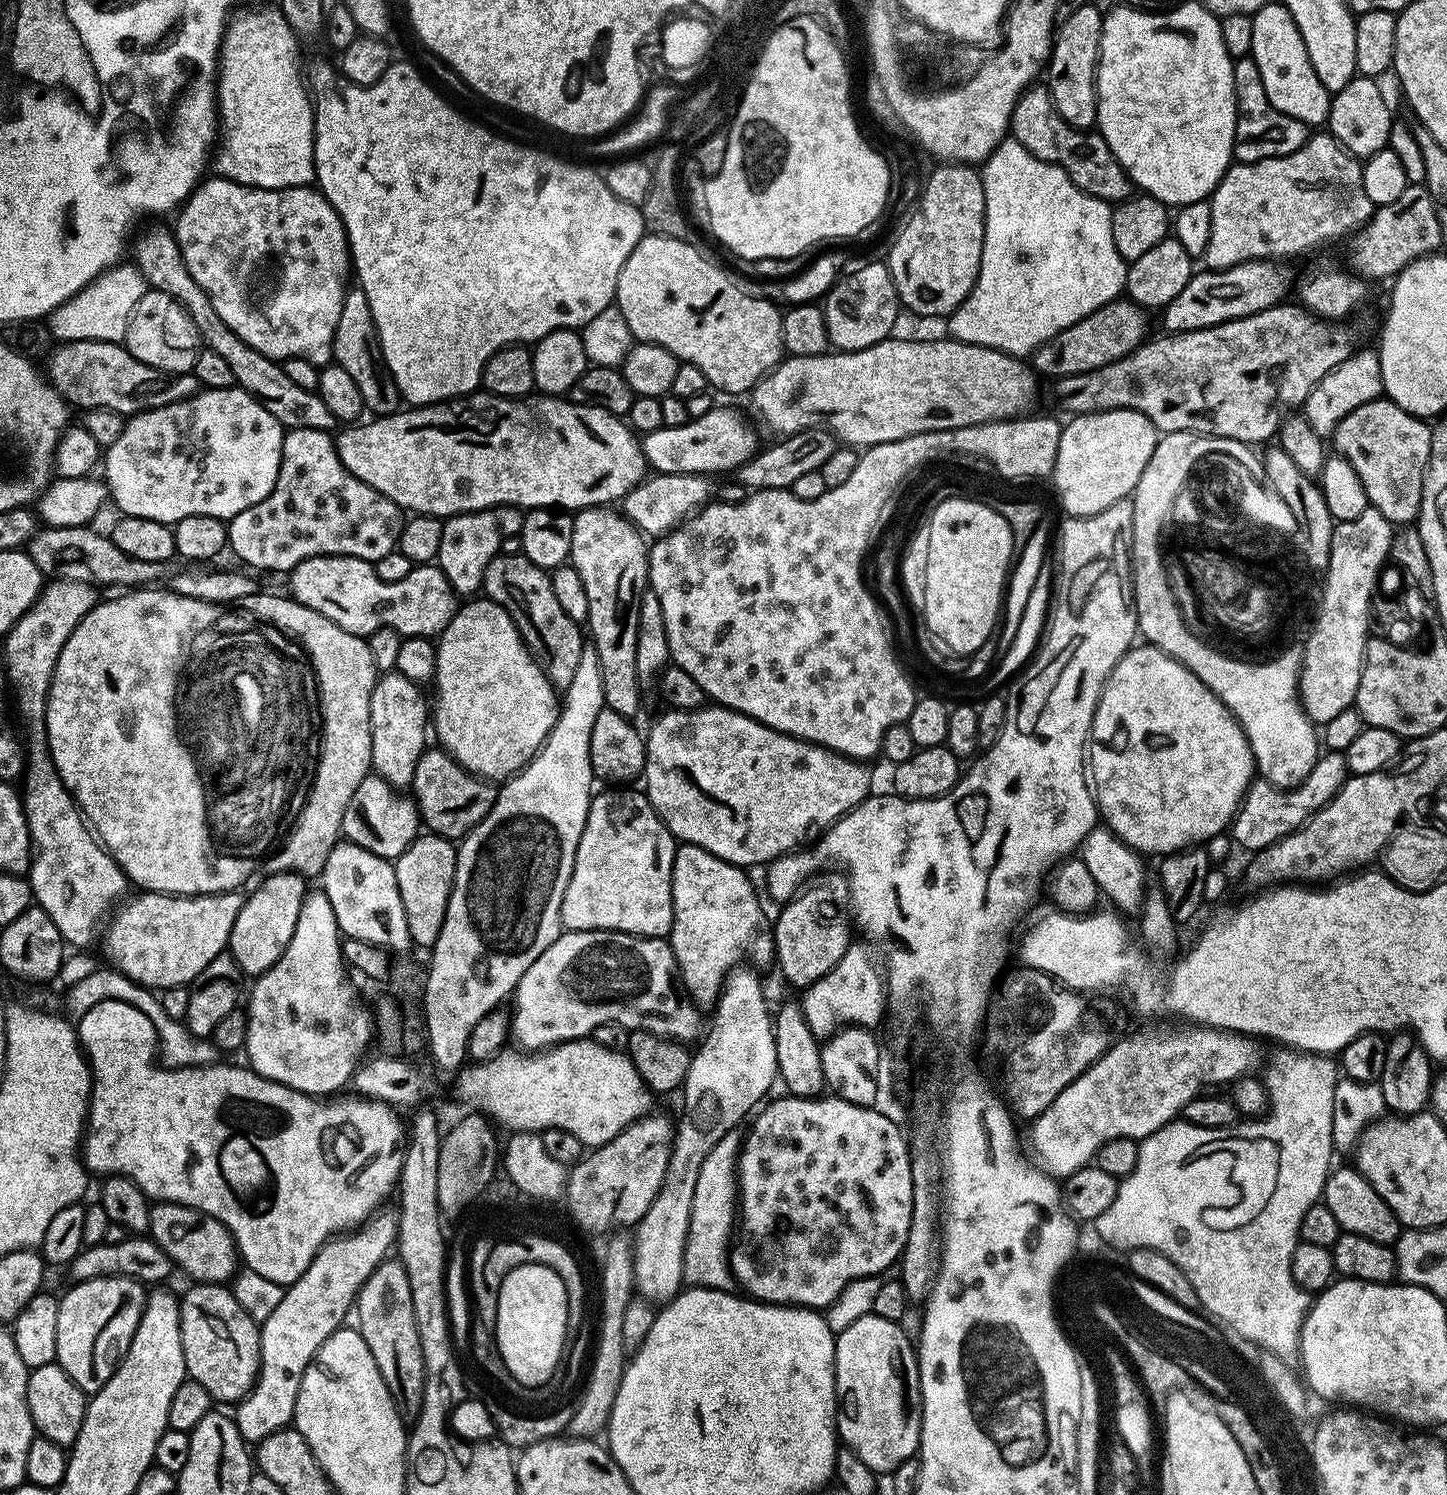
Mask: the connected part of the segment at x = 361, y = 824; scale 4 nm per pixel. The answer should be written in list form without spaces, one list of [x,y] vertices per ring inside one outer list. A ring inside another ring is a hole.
[[[369,774],[362,778],[358,790],[354,790],[346,806],[346,814],[342,814],[340,830],[347,843],[357,844],[362,850],[370,850],[370,854],[395,862],[421,835],[422,821],[411,795],[392,788],[390,782],[380,776]]]

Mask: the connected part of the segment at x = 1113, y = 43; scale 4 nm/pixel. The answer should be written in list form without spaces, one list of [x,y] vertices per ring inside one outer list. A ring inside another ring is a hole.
[[[1199,2],[1180,4],[1169,12],[1139,12],[1136,8],[1116,8],[1104,17],[1104,29],[1100,39],[1100,59],[1096,65],[1096,124],[1104,141],[1110,146],[1116,161],[1128,173],[1128,179],[1137,189],[1143,190],[1155,200],[1169,206],[1179,206],[1208,200],[1220,180],[1228,173],[1234,157],[1234,134],[1236,133],[1236,95],[1234,94],[1234,58],[1222,42],[1220,20]]]

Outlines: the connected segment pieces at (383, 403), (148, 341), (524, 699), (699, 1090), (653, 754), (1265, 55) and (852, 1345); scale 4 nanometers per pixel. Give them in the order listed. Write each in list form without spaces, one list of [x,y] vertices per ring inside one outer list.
[[[359,286],[349,287],[344,293],[342,302],[342,318],[338,318],[338,330],[332,343],[332,358],[334,363],[342,366],[362,393],[362,402],[369,413],[376,416],[388,416],[399,412],[402,408],[402,397],[390,370],[384,361],[380,349],[380,339],[374,326],[374,314],[370,314],[370,302],[366,302],[366,294]]]
[[[151,288],[138,300],[138,306],[127,323],[122,343],[127,352],[140,362],[176,375],[191,373],[195,369],[197,356],[202,351],[199,330],[189,311],[166,292]]]
[[[472,598],[467,601],[468,604],[459,609],[453,616],[451,622],[444,627],[444,631],[438,637],[436,644],[436,674],[434,677],[434,689],[436,688],[436,700],[434,696],[434,736],[438,741],[439,747],[475,776],[481,777],[489,782],[503,782],[509,776],[515,776],[521,768],[526,767],[539,752],[550,730],[555,726],[557,718],[560,716],[561,697],[557,689],[553,688],[552,683],[548,681],[548,675],[536,663],[531,652],[524,644],[520,632],[516,629],[516,624],[510,618],[510,614],[502,606],[498,606],[492,600],[487,598]]]
[[[737,966],[729,972],[720,990],[720,998],[714,1005],[712,1029],[707,1029],[706,1035],[699,1041],[698,1047],[692,1052],[690,1070],[684,1079],[682,1095],[684,1095],[684,1113],[678,1116],[678,1125],[672,1139],[670,1162],[666,1166],[666,1178],[662,1178],[662,1186],[646,1214],[635,1225],[634,1255],[632,1258],[632,1279],[637,1293],[645,1300],[651,1300],[653,1305],[663,1306],[673,1300],[682,1291],[684,1279],[684,1251],[690,1230],[690,1218],[694,1198],[698,1190],[698,1174],[702,1174],[702,1162],[714,1150],[714,1146],[723,1136],[733,1131],[735,1124],[744,1120],[748,1111],[751,1113],[757,1107],[756,1103],[767,1094],[778,1080],[776,1067],[778,1054],[772,1033],[773,1013],[768,1012],[768,1000],[764,997],[764,988],[760,980],[751,972],[751,967]]]
[[[705,706],[694,710],[664,710],[664,713],[652,724],[652,729],[646,733],[645,768],[642,775],[648,801],[654,806],[654,810],[662,818],[662,822],[672,831],[677,841],[685,844],[693,844],[726,862],[736,864],[740,868],[751,869],[751,864],[767,866],[780,856],[786,856],[789,852],[797,851],[809,840],[815,841],[824,835],[825,831],[832,827],[836,821],[841,820],[852,808],[857,808],[863,800],[868,799],[872,788],[872,776],[868,773],[869,765],[859,760],[852,760],[829,748],[823,748],[821,744],[809,744],[806,740],[797,740],[794,736],[787,736],[770,726],[760,724],[749,716],[735,712],[733,708],[721,708],[719,706]]]
[[[1269,2],[1262,6],[1262,10],[1251,13],[1251,17],[1254,42],[1250,55],[1258,66],[1258,74],[1262,74],[1266,98],[1270,98],[1282,114],[1290,114],[1290,118],[1298,118],[1309,126],[1323,125],[1331,110],[1332,96],[1326,86],[1322,86],[1318,74],[1314,74],[1310,54],[1306,54],[1306,42],[1302,42],[1302,34],[1298,34],[1298,26],[1290,10],[1282,2]]]
[[[871,1314],[858,1318],[836,1337],[836,1430],[843,1447],[850,1449],[870,1470],[892,1474],[896,1468],[920,1451],[921,1405],[913,1402],[914,1390],[920,1386],[920,1366],[914,1340],[894,1320]]]

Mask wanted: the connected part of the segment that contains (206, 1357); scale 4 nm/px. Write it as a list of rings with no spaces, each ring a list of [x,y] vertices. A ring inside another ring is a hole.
[[[193,1283],[179,1297],[180,1329],[182,1330],[182,1354],[186,1362],[186,1373],[198,1386],[206,1386],[213,1401],[232,1400],[239,1402],[256,1385],[256,1375],[260,1373],[260,1329],[257,1321],[242,1310],[231,1287],[223,1284]]]

